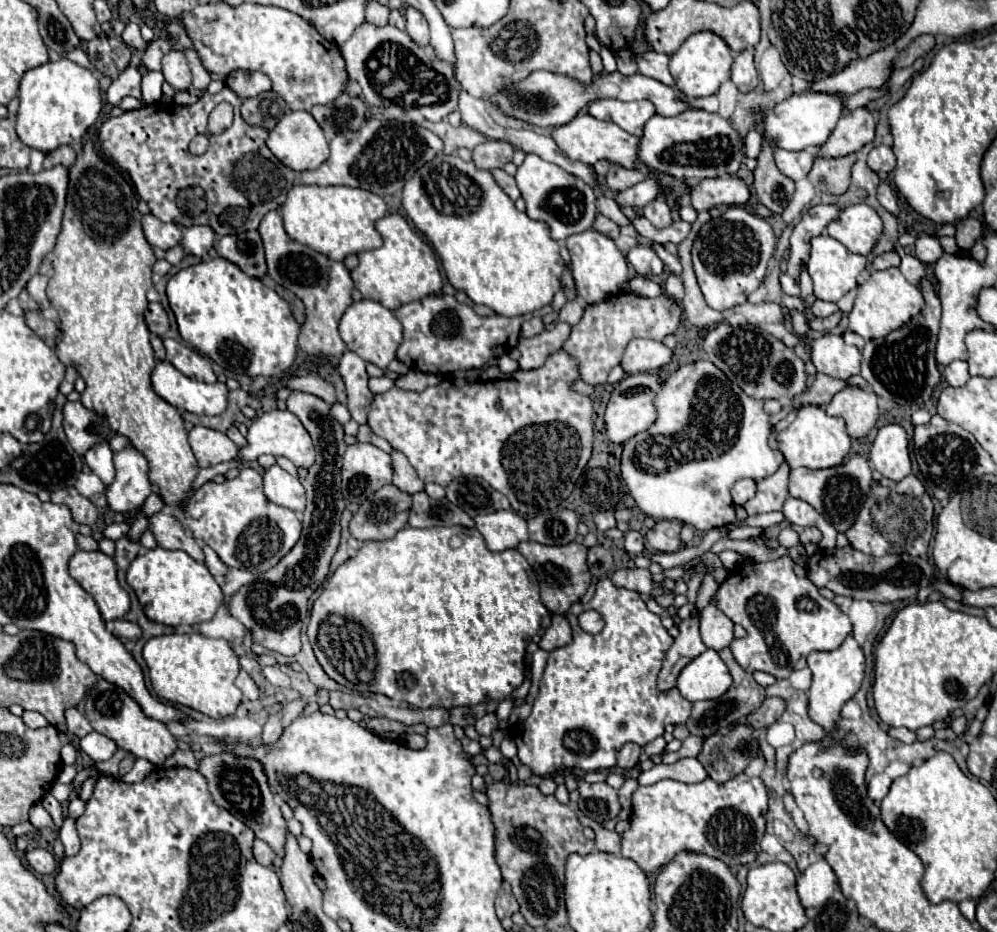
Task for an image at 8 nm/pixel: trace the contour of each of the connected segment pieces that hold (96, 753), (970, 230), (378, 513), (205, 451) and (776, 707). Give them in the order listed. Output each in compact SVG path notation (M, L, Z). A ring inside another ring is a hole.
M91 732L85 738L81 738L81 750L93 760L109 760L119 750L119 746L111 738Z
M965 218L965 220L959 220L955 226L957 226L957 234L955 234L957 246L963 252L967 252L975 244L975 240L981 238L981 222L975 218Z
M393 484L379 488L351 518L351 534L365 540L389 540L401 528L407 526L411 510L411 494L399 490Z
M195 426L189 432L189 444L201 468L229 462L239 454L239 448L235 446L233 440L229 440L227 434L217 432L213 428L205 428L205 426Z
M765 698L765 702L759 706L759 710L753 710L745 724L749 724L751 728L767 728L771 726L785 710L785 702L781 698Z

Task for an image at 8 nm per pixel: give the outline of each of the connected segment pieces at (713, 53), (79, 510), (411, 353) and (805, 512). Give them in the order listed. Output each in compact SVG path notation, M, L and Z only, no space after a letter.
M701 30L691 34L681 44L681 48L675 54L671 54L669 72L675 78L675 86L687 98L701 98L701 96L715 94L721 82L725 82L731 76L731 62L733 62L731 48L717 34L711 34L709 30Z
M73 486L67 490L57 490L51 494L51 502L55 504L65 504L69 506L73 520L79 524L93 524L97 520L97 508L93 506L93 502L85 496L81 496Z
M437 294L403 304L395 310L395 316L403 324L403 342L397 350L397 358L411 370L445 376L457 370L481 368L491 358L511 352L519 342L521 324L533 314L515 318L497 314L479 316L471 306L457 302L455 296Z
M787 498L785 506L783 506L783 514L791 524L797 526L815 526L823 532L823 540L819 542L821 548L835 548L835 536L837 530L823 518L823 514L819 514L811 504L797 500L797 498Z

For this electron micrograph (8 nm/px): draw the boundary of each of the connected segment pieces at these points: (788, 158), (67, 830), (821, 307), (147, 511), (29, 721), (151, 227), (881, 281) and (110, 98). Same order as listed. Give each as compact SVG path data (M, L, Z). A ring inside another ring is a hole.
M779 148L775 150L775 164L791 180L805 178L813 166L813 160L815 160L815 154L811 150L799 150L799 154L791 154Z
M71 816L65 818L65 822L63 822L63 826L61 826L61 832L59 832L59 838L61 838L63 846L65 846L65 854L67 854L67 856L73 856L73 854L79 852L81 840L79 840L79 836L77 836L75 820L73 820Z
M815 300L815 304L811 306L811 312L817 316L817 318L825 318L825 316L831 316L833 312L837 312L837 304L833 302L823 302L823 300Z
M153 492L147 500L145 500L145 504L143 504L143 508L139 510L139 514L145 514L145 516L153 516L155 512L159 512L159 510L163 510L165 508L165 504L163 504L163 500L159 498L159 494L157 492Z
M23 712L23 722L29 726L29 728L41 728L41 726L47 726L47 720L39 714L39 712Z
M153 214L143 216L143 232L145 232L147 242L161 250L169 250L181 240L181 228L177 224L161 222Z
M897 268L873 272L869 280L859 286L855 306L849 312L849 330L863 336L865 340L883 338L889 332L903 326L905 322L909 322L911 316L919 314L923 306L925 302L923 302L921 290L915 284L907 282L907 278Z
M127 66L119 78L115 78L109 86L109 90L105 92L107 102L117 106L121 102L121 98L125 96L133 96L133 98L141 98L141 74L135 66Z

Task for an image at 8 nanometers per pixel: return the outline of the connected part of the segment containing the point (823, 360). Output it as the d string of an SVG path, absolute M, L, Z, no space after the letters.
M823 334L811 340L811 362L817 372L831 378L847 380L861 370L861 352L857 346L849 346L837 334Z

